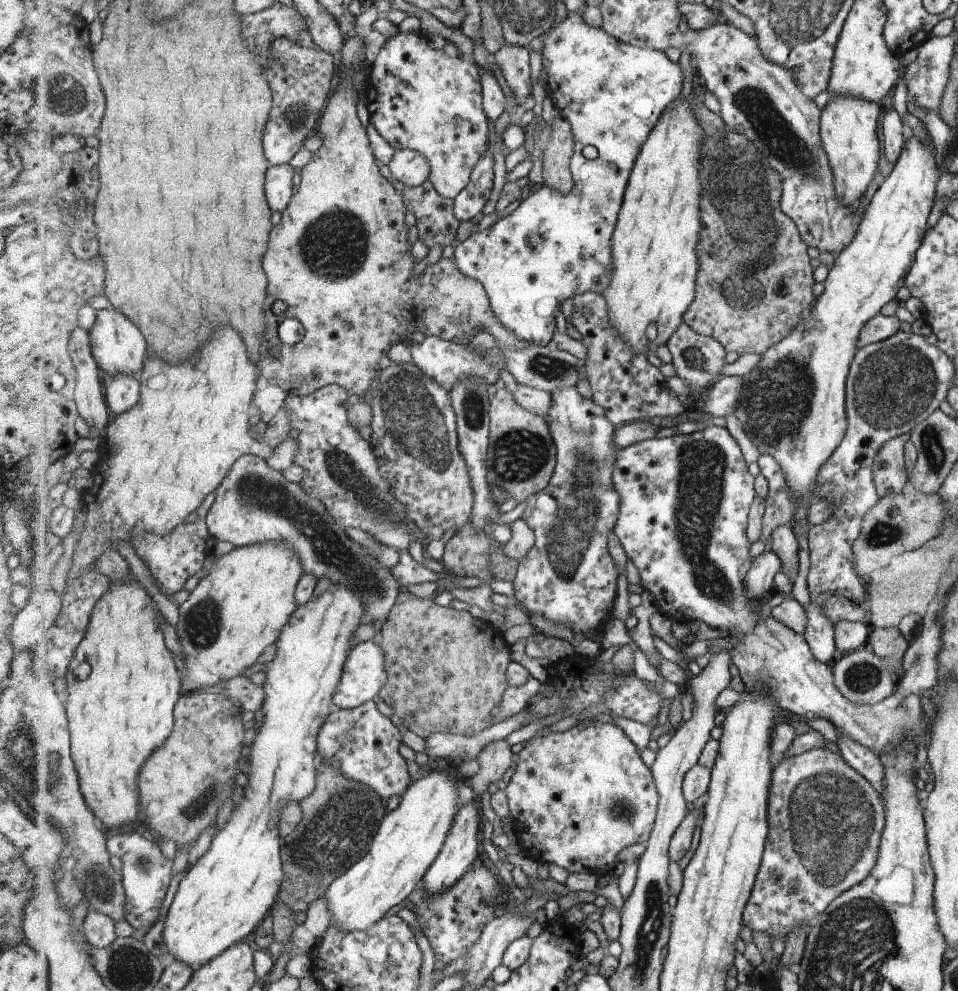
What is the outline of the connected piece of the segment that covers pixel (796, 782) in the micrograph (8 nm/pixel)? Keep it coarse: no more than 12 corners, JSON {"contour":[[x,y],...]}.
{"contour":[[817,748],[773,772],[744,925],[777,938],[861,884],[876,785]]}

